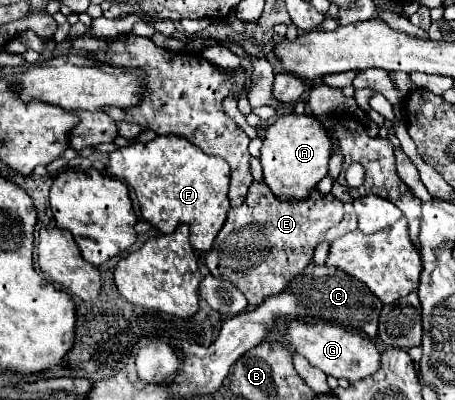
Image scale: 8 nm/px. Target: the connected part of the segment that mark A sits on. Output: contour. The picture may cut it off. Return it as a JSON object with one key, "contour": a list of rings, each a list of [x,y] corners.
{"contour":[[[289,113],[267,127],[261,147],[263,179],[279,199],[303,199],[327,175],[331,157],[331,137],[313,115]]]}

